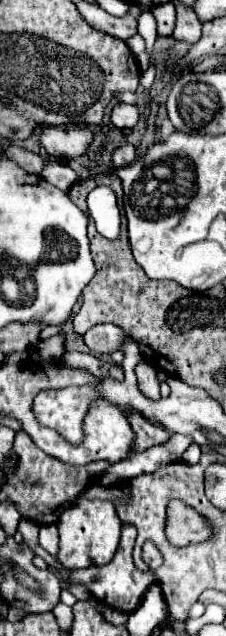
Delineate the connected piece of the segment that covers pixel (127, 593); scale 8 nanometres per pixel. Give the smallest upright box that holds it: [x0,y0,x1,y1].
[62,523,154,613]

